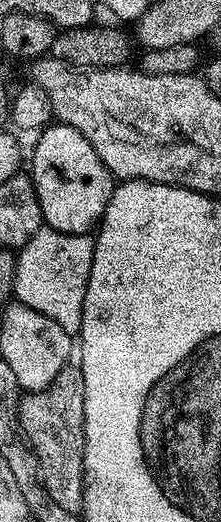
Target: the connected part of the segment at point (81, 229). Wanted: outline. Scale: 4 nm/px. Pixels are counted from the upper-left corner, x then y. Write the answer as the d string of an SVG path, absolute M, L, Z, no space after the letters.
M49 124L39 131L36 151L30 154L30 177L40 205L43 225L67 234L87 234L103 218L114 189L114 179L106 164L94 152L90 140L74 128Z

